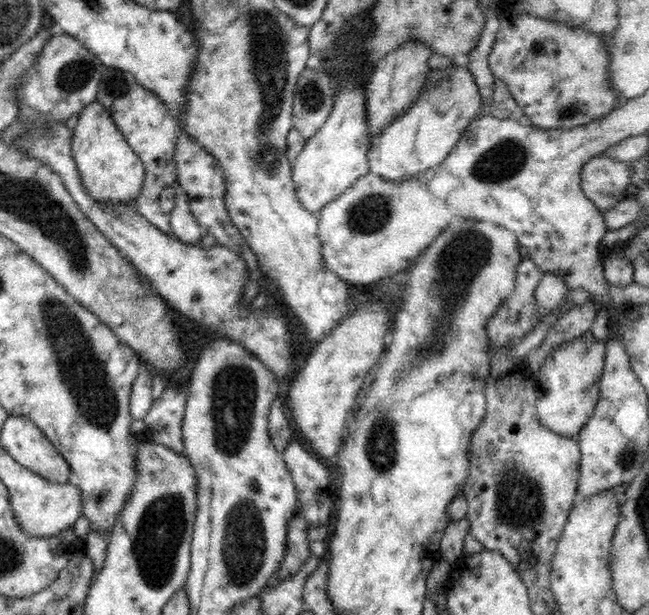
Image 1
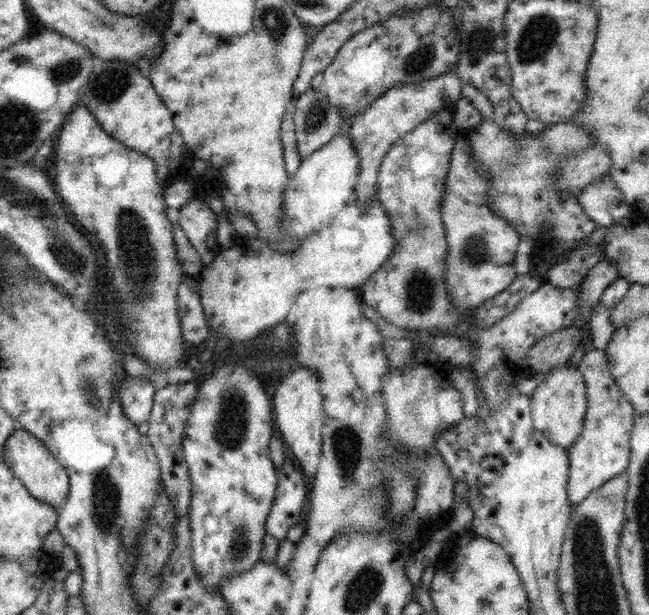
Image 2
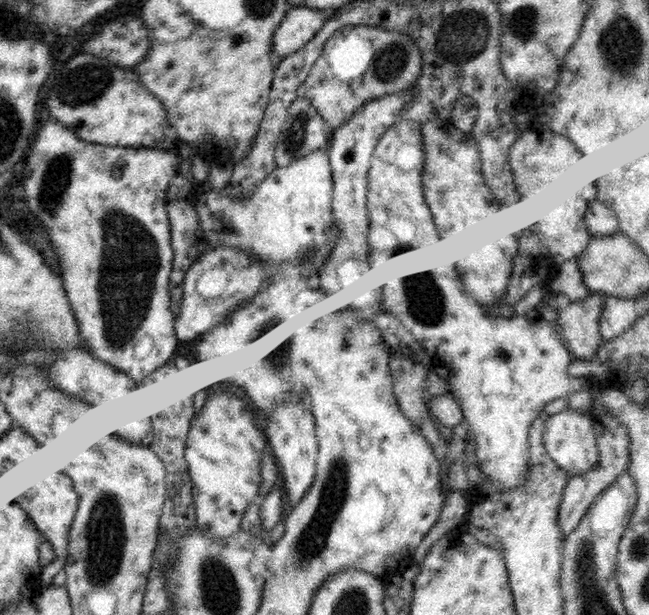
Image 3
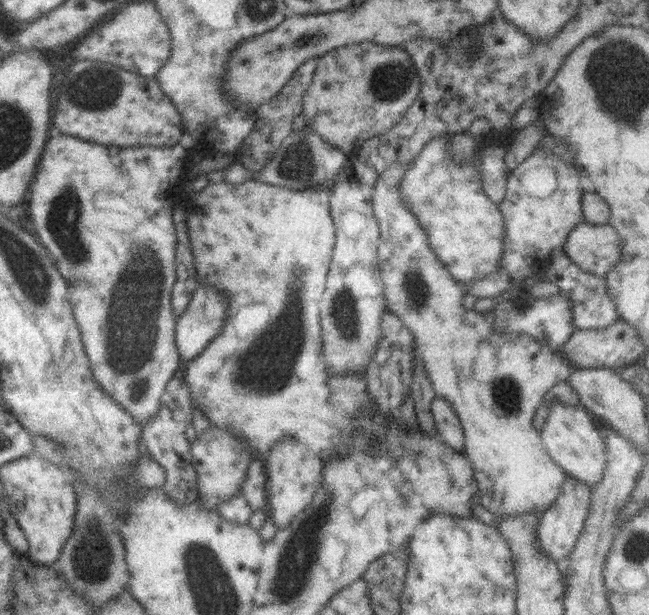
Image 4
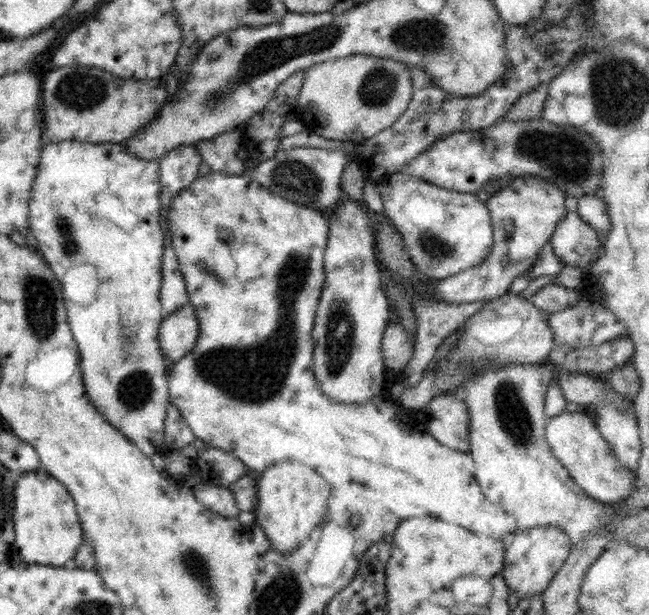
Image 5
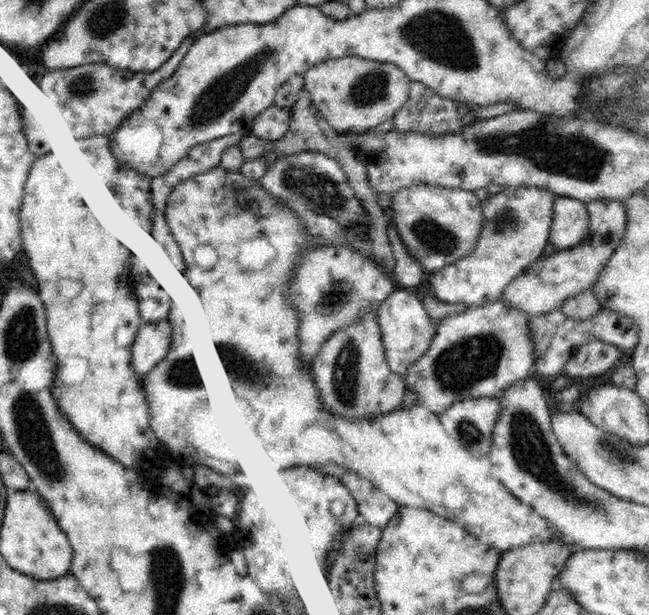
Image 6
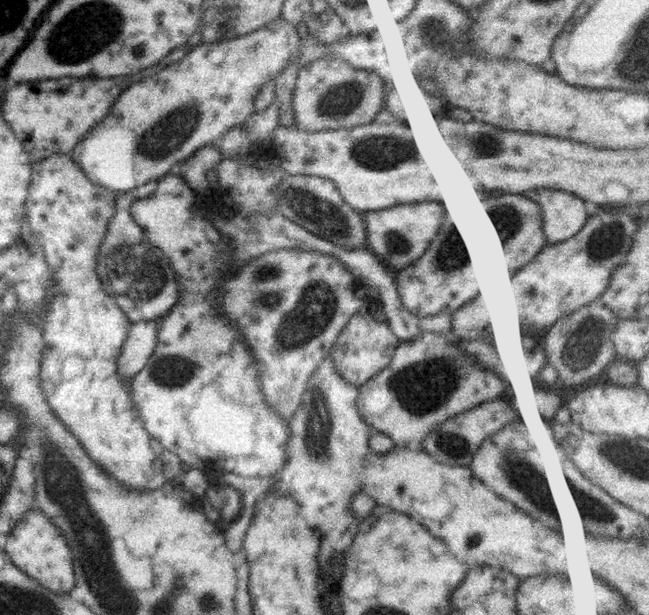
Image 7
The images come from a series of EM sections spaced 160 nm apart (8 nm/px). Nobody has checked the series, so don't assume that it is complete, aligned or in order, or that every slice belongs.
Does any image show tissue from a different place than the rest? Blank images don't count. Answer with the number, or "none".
none

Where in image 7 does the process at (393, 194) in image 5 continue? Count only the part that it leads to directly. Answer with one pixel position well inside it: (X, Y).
(399, 234)

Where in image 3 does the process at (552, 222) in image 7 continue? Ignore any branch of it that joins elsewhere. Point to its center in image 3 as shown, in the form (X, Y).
(614, 265)

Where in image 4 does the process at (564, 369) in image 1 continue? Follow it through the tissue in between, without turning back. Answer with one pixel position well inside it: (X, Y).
(571, 439)

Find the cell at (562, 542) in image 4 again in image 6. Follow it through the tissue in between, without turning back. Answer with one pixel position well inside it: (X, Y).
(525, 576)

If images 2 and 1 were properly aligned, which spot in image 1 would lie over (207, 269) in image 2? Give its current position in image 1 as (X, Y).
(200, 270)

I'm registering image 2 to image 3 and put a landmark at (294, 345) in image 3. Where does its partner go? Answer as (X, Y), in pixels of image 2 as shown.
(295, 348)

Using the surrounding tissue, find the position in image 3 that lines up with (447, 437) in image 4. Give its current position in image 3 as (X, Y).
(451, 445)

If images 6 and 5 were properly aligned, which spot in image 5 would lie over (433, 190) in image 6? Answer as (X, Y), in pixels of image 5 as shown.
(425, 195)

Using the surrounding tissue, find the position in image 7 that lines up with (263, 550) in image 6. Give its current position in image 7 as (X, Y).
(267, 546)

